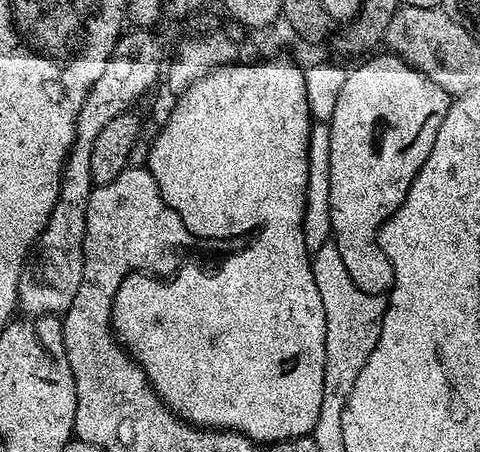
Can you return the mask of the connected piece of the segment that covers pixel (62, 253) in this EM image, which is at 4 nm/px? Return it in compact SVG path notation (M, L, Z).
M132 28L120 35L112 59L106 64L106 72L94 80L82 104L82 112L78 112L76 139L64 164L60 198L54 204L54 212L50 212L48 227L40 233L40 241L20 273L16 301L25 315L63 315L70 304L74 304L74 296L78 296L78 288L84 279L86 204L94 185L90 176L90 151L98 132L102 132L114 116L131 111L135 107L132 105L159 80L164 70L164 46L152 33L148 28Z

